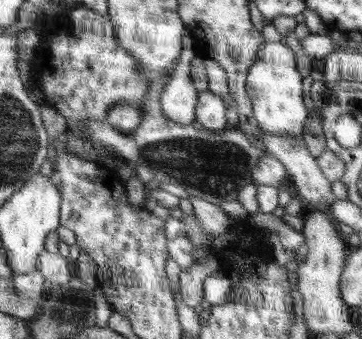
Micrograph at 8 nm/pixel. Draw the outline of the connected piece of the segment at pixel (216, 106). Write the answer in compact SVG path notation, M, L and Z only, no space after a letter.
M208 90L198 92L196 119L205 130L223 131L227 128L223 98Z

